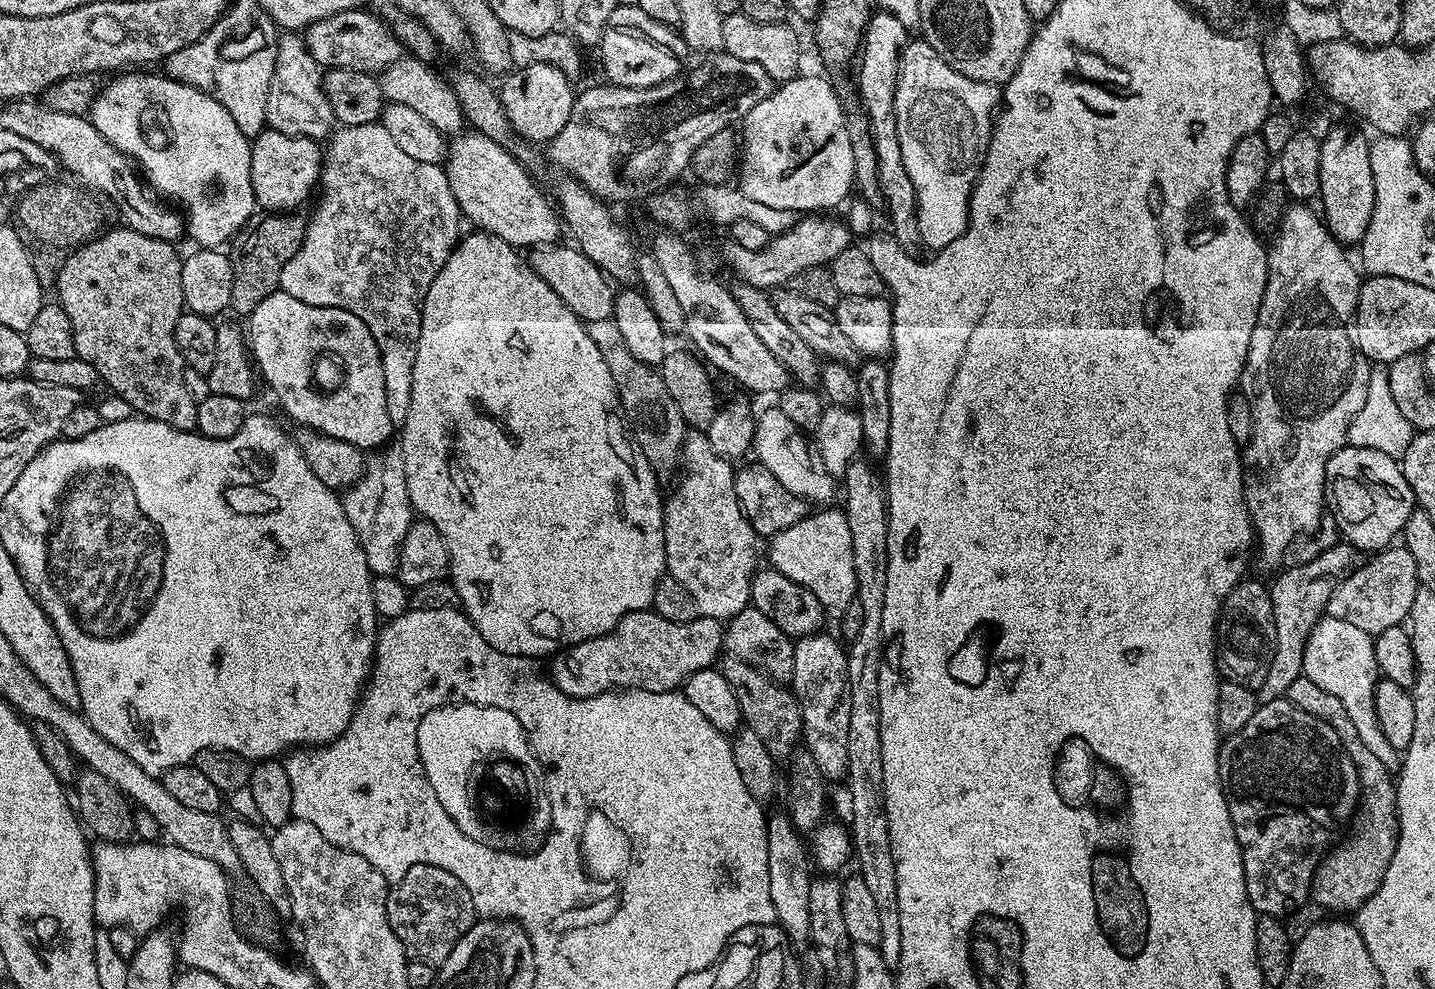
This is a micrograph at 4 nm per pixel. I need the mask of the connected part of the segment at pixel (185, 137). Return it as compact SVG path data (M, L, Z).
M128 70L117 80L103 85L90 109L90 119L98 134L108 139L120 152L134 161L142 173L147 187L157 197L177 200L188 211L186 232L202 248L220 248L239 232L240 227L257 211L254 186L250 182L249 137L238 130L238 122L230 118L230 110L213 98L189 84L170 79L167 74L151 76L148 70Z

